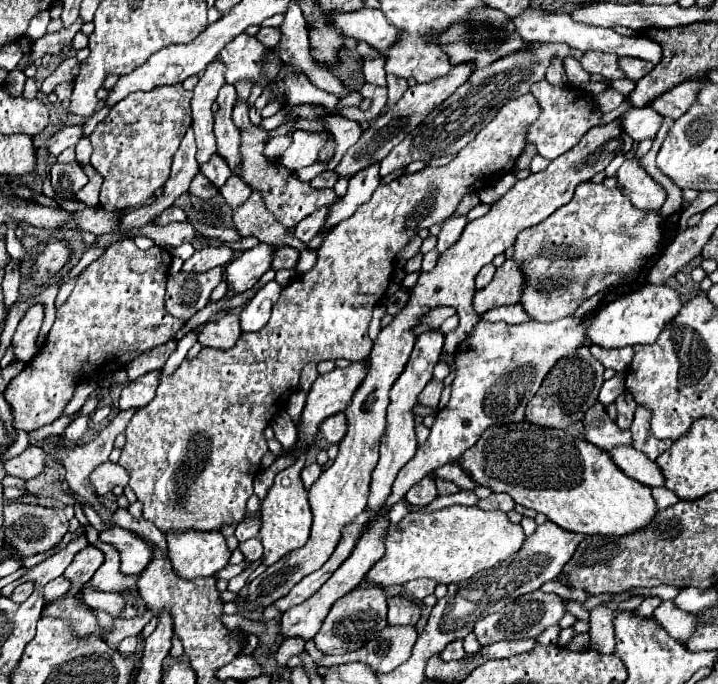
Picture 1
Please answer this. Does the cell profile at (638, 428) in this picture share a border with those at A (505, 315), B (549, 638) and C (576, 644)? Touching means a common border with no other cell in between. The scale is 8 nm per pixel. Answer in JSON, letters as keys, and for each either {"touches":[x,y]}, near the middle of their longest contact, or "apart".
{"A":"apart","B":"apart","C":"apart"}

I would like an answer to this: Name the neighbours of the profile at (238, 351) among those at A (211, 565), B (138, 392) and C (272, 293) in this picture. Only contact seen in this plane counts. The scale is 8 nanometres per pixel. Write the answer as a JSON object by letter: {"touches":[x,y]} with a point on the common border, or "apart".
{"A":{"touches":[192,531]},"B":{"touches":[155,393]},"C":{"touches":[270,314]}}

